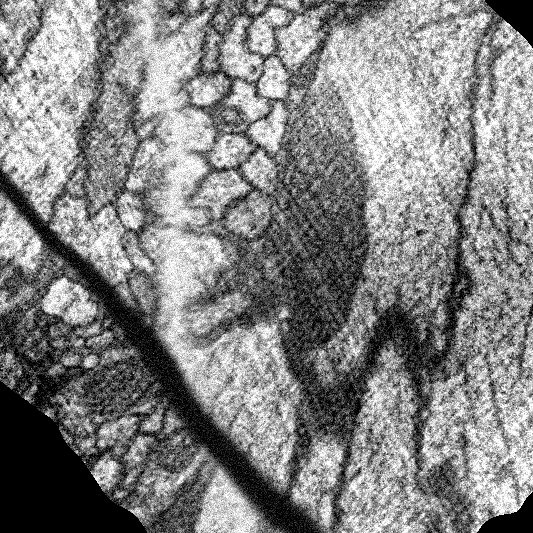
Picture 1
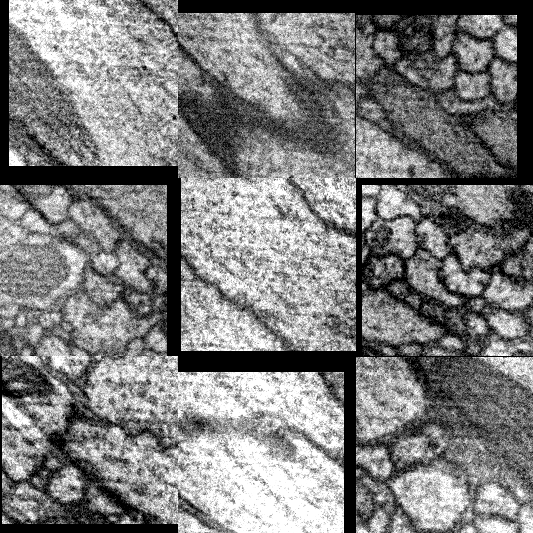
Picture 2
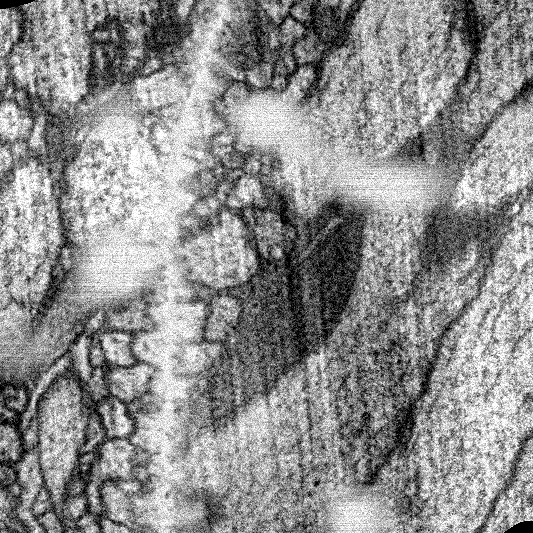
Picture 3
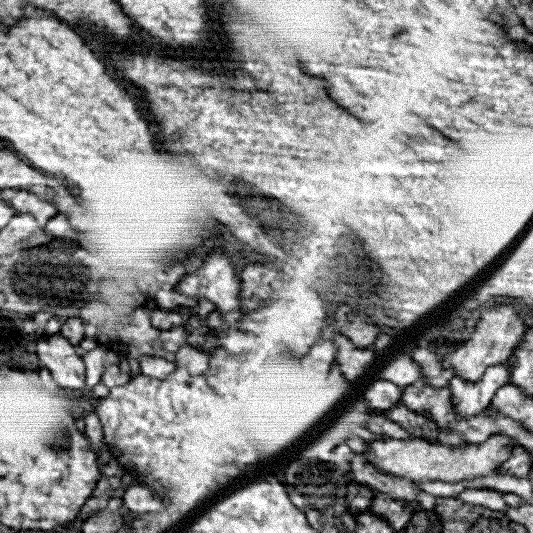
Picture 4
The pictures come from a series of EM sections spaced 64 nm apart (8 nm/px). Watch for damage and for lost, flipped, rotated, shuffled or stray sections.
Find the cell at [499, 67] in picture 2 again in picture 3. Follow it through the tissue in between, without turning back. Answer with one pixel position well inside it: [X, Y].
[126, 384]

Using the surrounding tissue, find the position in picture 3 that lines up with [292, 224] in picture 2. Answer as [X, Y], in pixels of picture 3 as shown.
[510, 422]

